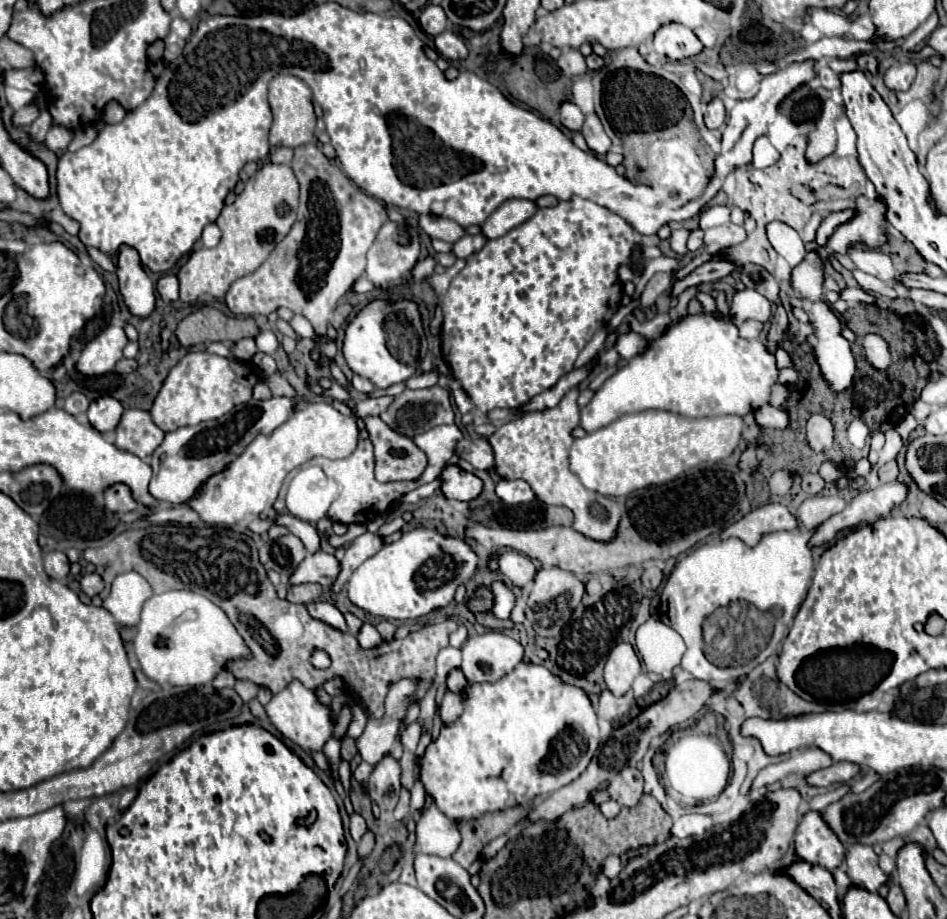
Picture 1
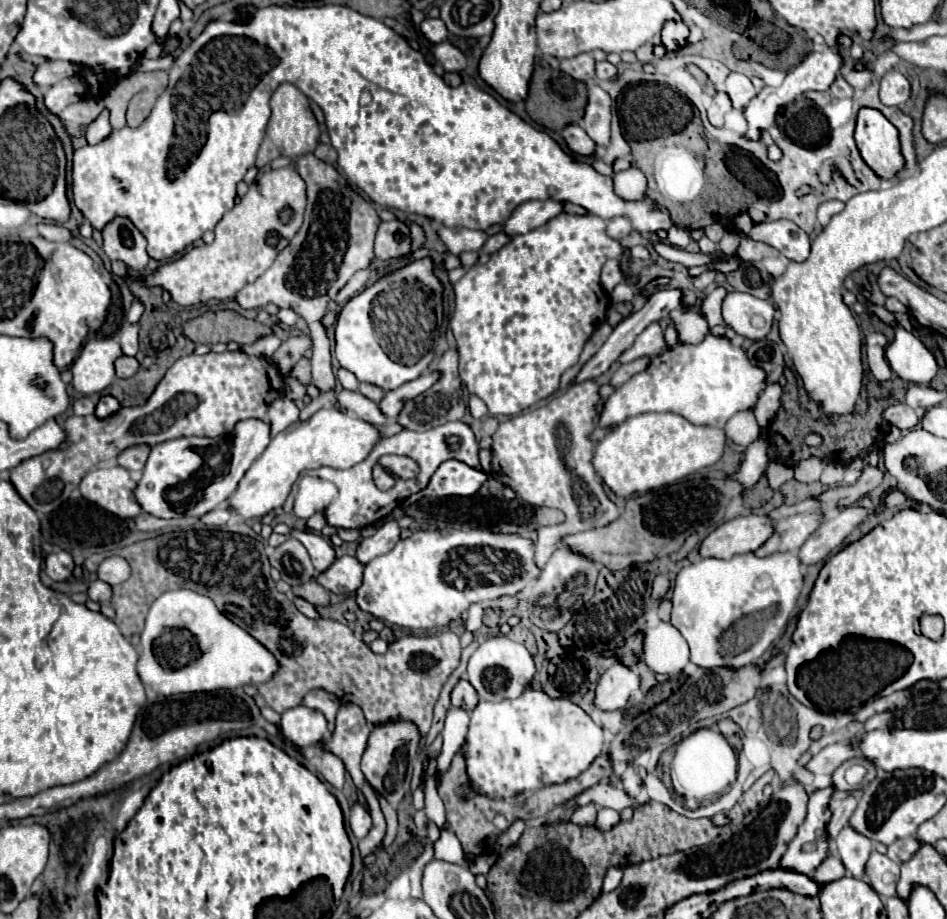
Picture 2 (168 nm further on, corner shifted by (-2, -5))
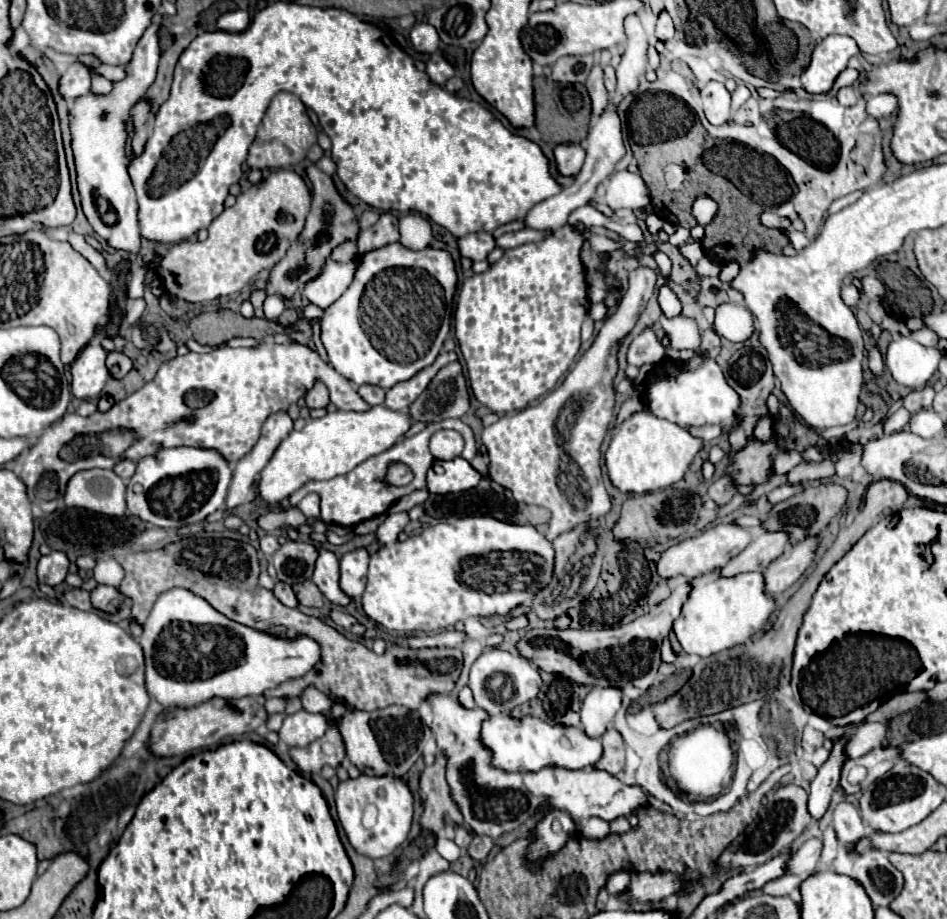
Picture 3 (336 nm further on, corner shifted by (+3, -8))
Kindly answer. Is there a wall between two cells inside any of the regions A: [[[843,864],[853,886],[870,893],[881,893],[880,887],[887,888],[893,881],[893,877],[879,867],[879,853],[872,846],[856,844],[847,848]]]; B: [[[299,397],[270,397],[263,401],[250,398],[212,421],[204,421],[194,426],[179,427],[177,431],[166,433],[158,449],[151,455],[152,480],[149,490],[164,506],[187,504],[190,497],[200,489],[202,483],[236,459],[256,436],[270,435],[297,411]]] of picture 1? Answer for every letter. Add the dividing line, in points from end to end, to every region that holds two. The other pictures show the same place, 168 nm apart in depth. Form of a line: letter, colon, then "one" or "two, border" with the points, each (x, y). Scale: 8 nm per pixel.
A: one
B: one

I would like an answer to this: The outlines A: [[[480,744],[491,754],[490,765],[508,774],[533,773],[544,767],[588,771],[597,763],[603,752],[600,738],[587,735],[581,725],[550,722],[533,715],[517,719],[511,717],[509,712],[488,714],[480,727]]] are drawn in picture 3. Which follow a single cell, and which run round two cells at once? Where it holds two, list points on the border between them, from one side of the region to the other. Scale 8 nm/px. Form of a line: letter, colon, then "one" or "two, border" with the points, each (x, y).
A: one

